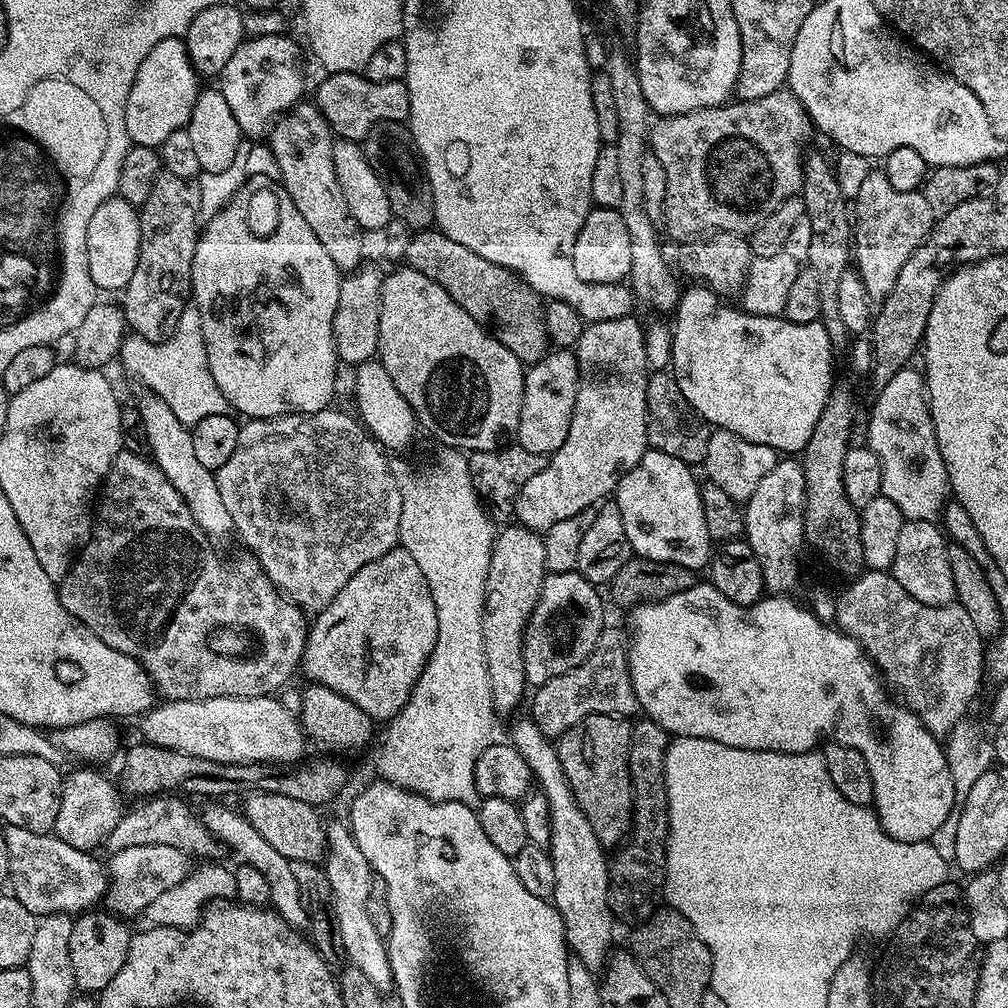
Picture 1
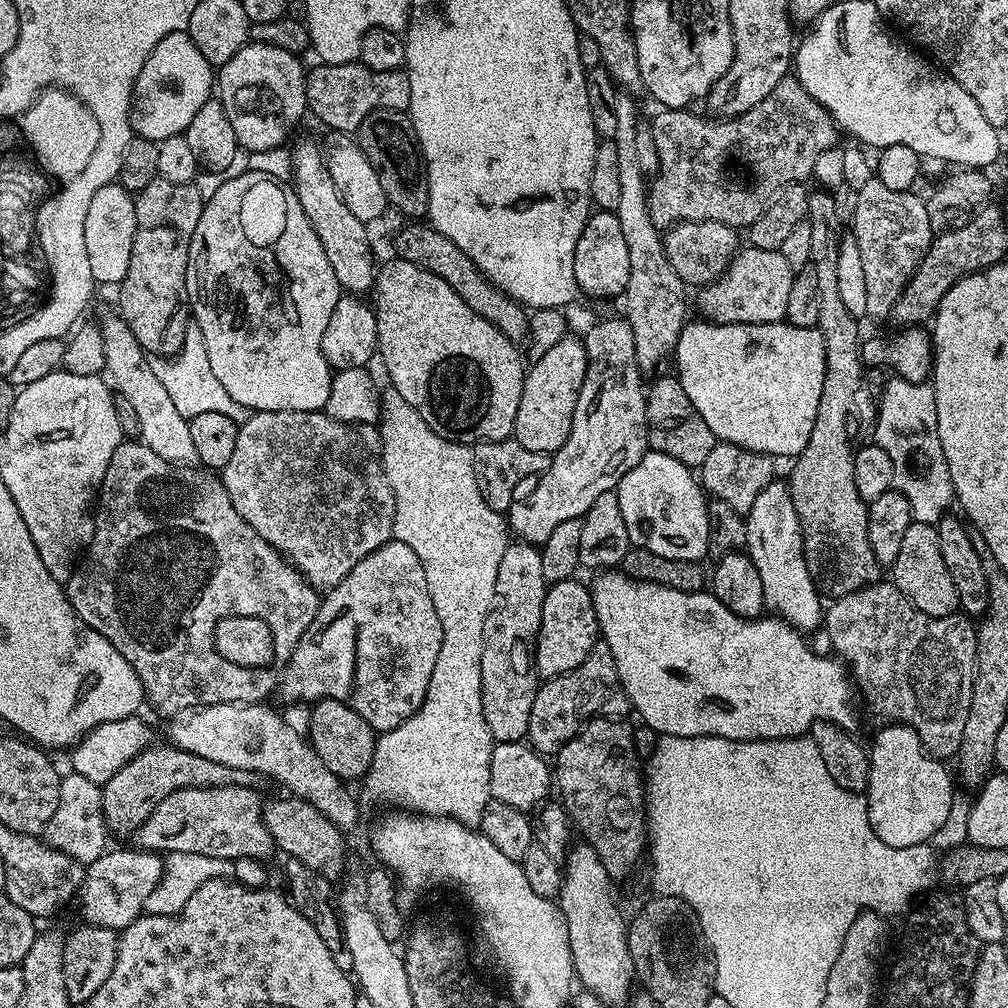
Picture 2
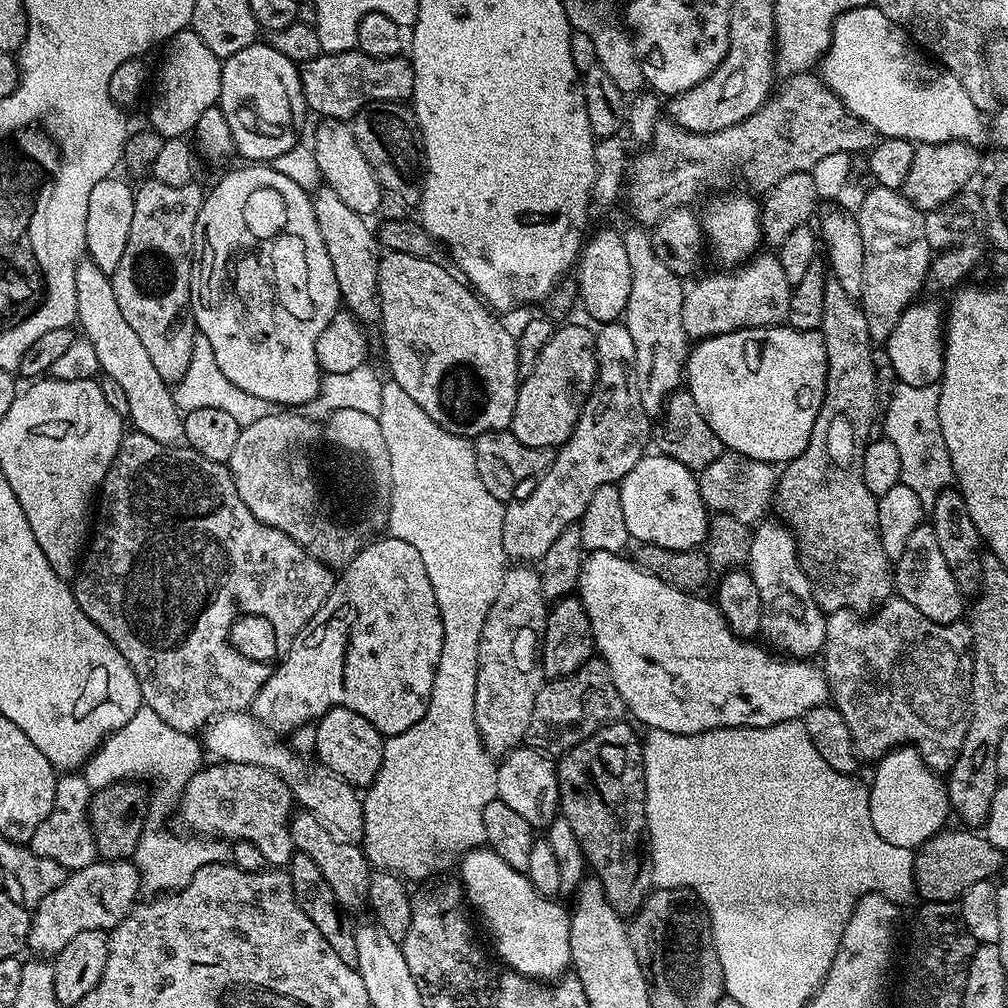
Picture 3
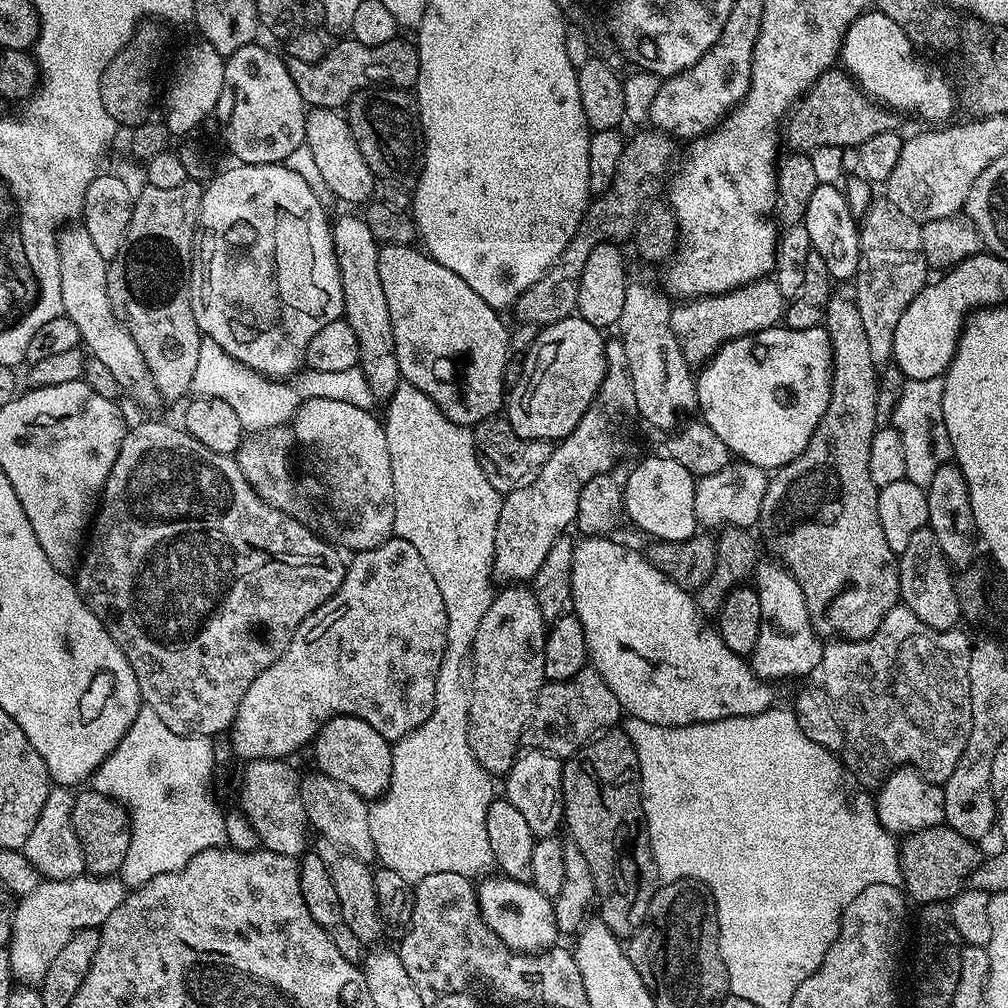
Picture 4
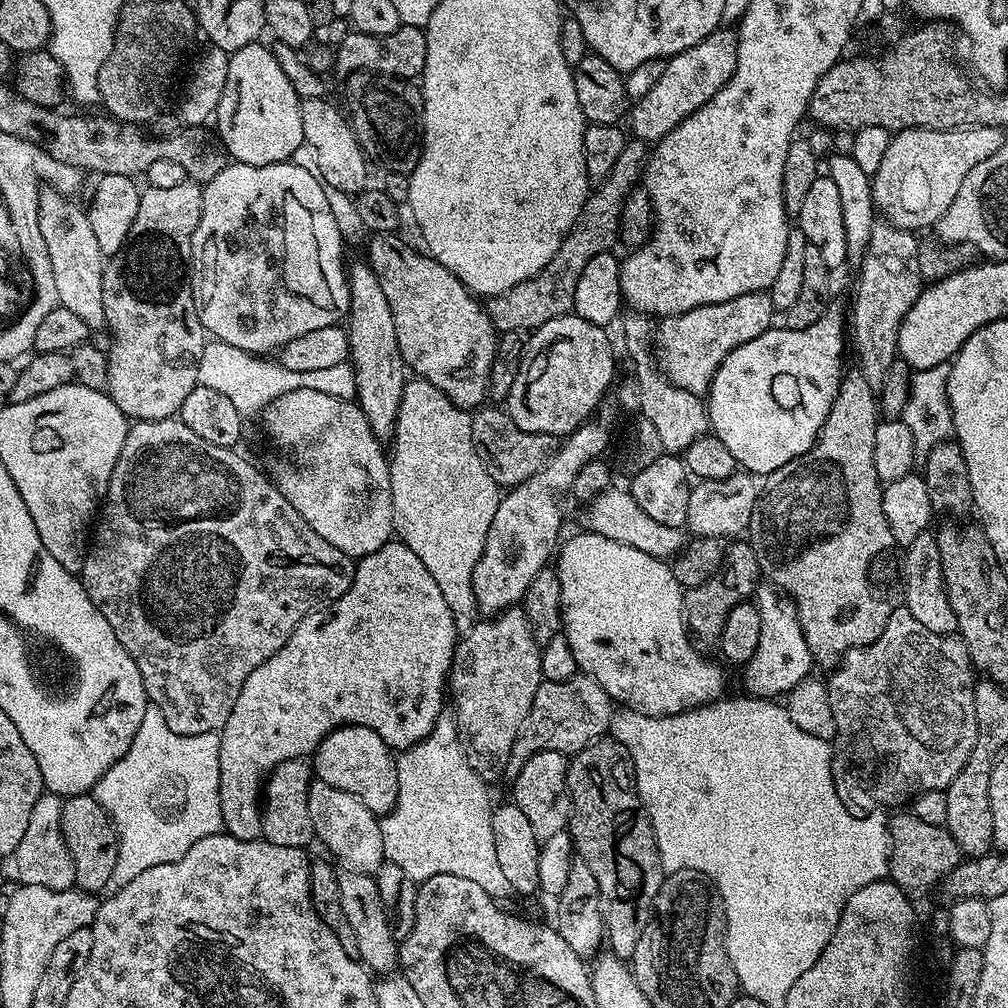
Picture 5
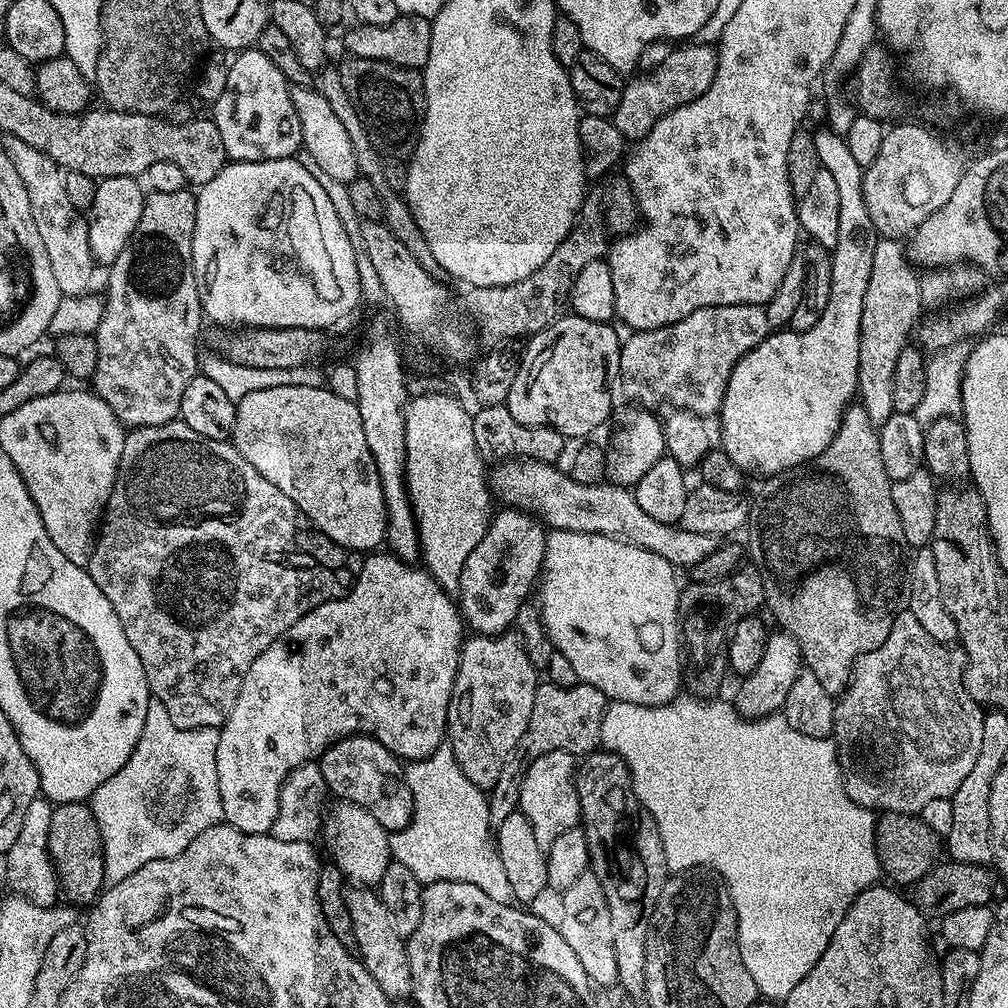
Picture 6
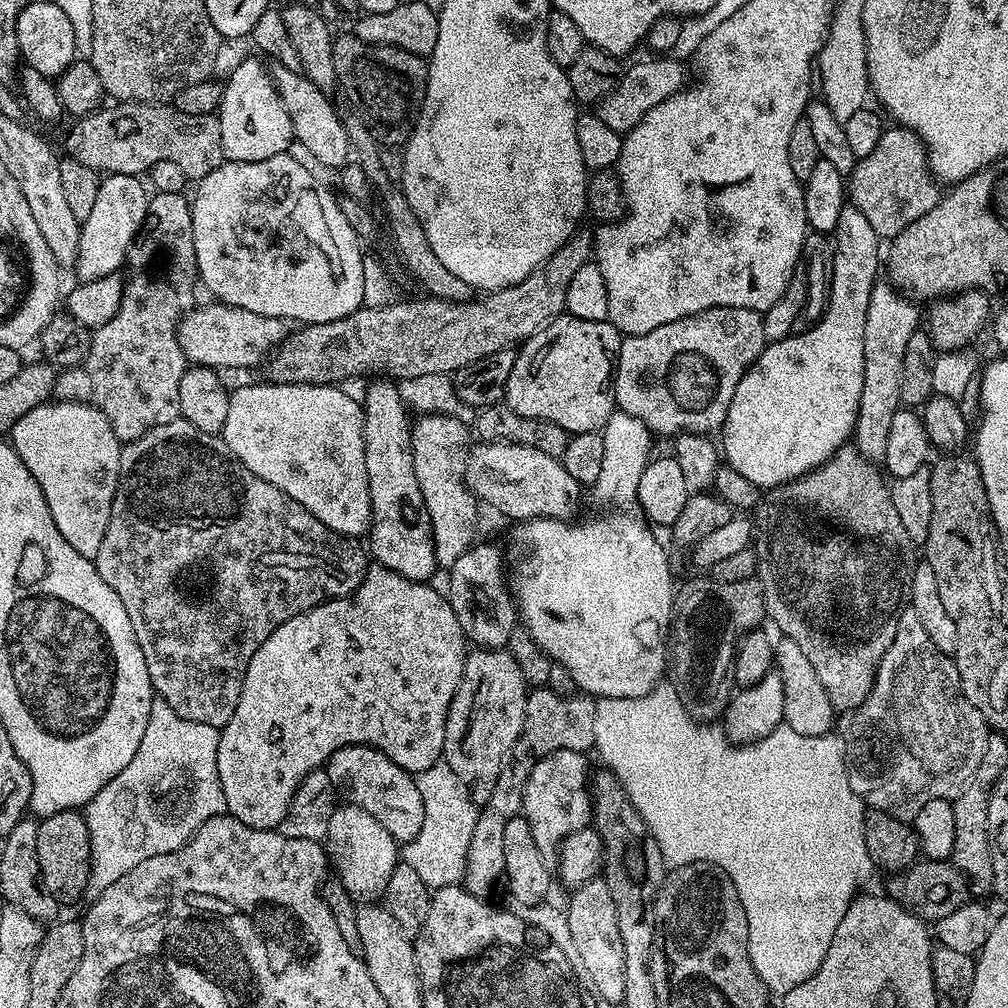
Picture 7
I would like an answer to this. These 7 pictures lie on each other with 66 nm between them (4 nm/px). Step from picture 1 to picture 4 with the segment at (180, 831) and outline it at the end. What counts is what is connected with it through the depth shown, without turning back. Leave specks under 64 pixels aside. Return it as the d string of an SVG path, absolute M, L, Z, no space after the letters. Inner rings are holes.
M287 759L249 760L243 765L244 773L240 776L239 811L250 822L258 834L261 845L274 854L301 857L308 844L310 825L308 815L302 806L300 789L301 773Z

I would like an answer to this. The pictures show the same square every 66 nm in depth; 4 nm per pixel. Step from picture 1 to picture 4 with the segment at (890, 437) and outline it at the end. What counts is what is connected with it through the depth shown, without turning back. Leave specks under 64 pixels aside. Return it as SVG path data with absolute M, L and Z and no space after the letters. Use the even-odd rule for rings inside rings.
M943 376L927 378L921 381L908 380L902 390L902 398L898 398L897 408L893 412L891 427L898 430L898 434L902 438L902 451L906 457L906 474L904 475L904 479L914 482L919 488L925 490L930 486L934 474L938 474L940 467L949 463L950 457L952 456L950 434L946 434L946 422L942 418L943 393Z

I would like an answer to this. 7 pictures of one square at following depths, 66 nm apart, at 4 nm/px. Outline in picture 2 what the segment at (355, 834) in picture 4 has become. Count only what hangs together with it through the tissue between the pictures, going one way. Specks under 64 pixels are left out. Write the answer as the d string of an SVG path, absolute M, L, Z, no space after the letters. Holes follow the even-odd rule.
M261 702L258 704L207 704L205 708L193 708L189 711L180 713L179 716L171 717L170 723L172 724L168 728L167 739L171 741L175 747L186 750L190 754L198 754L201 758L210 758L210 762L222 762L222 766L234 766L238 770L250 770L251 772L259 772L261 777L268 778L270 776L272 779L277 780L282 787L285 788L285 793L297 796L299 800L305 800L310 802L310 806L314 806L314 810L318 810L320 813L326 817L330 823L341 830L349 830L356 824L356 819L360 816L361 805L358 803L356 805L356 800L354 797L348 793L349 785L345 781L339 780L337 776L334 775L330 770L326 770L326 762L322 762L322 758L318 758L318 754L313 750L311 743L303 735L300 736L275 712L272 708L267 708L269 705L267 703Z

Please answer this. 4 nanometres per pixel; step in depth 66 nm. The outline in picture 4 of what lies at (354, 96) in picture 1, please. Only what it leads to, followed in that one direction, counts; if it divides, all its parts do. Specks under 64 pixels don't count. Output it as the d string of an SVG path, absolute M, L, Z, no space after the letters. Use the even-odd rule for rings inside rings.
M354 38L340 40L327 49L325 56L318 62L302 62L301 59L287 57L290 78L298 86L308 108L343 109L352 95L361 88L384 86L390 88L415 89L420 73L420 59L415 43L408 44L403 38L387 40L382 46L366 46Z

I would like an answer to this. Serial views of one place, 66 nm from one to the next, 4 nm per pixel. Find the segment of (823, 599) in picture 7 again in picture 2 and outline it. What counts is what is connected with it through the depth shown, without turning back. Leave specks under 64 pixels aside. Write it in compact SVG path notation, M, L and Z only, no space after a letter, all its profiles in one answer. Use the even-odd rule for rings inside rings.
M812 190L808 193L807 221L810 224L810 262L818 277L818 322L816 327L822 334L826 350L826 374L822 382L822 398L818 402L818 414L814 430L810 430L810 442L795 457L792 473L786 476L790 494L794 498L794 510L798 510L798 522L802 526L804 539L804 557L817 589L825 597L835 598L857 592L867 584L877 583L881 579L882 565L876 561L874 550L870 548L870 530L868 529L869 501L858 494L854 484L854 458L856 457L856 435L860 432L860 391L865 391L866 367L860 357L862 335L861 321L842 302L838 294L838 258L840 257L840 212L836 209L835 195L827 190Z

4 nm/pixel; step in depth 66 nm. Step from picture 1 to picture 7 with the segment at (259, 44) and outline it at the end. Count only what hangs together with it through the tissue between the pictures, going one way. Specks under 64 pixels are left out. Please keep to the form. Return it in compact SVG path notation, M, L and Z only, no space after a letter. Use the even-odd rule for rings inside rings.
M260 60L242 61L226 79L220 99L218 119L222 130L222 150L225 161L234 164L262 162L266 158L282 156L294 144L290 114L272 85L271 71L266 64L264 68L265 61Z

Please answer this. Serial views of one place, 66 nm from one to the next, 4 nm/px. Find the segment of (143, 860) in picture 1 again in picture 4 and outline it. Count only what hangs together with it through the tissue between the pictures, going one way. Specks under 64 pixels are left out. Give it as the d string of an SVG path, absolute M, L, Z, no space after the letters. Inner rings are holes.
M85 874L69 880L44 880L34 890L19 897L12 913L12 941L7 946L13 977L24 986L39 985L46 970L50 970L50 962L54 962L58 950L62 950L62 946L66 946L66 942L70 942L70 938L78 934L78 930L99 929L100 925L106 922L106 918L114 914L114 910L122 903L125 895L123 879L116 876Z

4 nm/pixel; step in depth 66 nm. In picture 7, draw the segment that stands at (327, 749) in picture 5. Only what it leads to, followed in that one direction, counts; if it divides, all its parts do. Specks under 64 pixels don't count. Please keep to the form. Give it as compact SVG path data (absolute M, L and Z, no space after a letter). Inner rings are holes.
M369 744L342 746L342 750L334 750L328 759L326 771L337 793L355 808L366 810L366 814L378 818L397 842L412 840L422 830L424 803L422 794L418 794L416 776L390 762L390 758L377 748L371 748Z

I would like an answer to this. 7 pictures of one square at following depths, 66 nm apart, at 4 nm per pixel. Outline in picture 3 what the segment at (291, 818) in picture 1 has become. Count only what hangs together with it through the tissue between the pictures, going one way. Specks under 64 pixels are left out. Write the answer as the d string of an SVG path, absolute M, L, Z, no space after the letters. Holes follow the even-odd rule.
M303 810L297 811L290 821L292 829L292 846L295 851L302 854L310 854L314 858L318 870L322 870L322 878L330 882L330 890L334 890L336 903L341 909L364 908L368 895L368 877L370 875L370 865L363 847L354 844L343 844L330 834L330 830L324 829L318 823L318 818L314 814Z

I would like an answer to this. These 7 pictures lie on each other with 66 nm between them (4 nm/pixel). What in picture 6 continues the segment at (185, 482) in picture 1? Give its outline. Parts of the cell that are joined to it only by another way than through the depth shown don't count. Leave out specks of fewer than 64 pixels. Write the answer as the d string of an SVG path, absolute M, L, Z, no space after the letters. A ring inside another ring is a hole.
M5 135L2 146L14 170L18 170L18 178L22 178L34 226L42 238L42 246L46 246L50 270L54 270L54 278L58 281L61 293L65 296L85 295L91 289L88 287L92 284L94 269L88 222L85 213L72 205L70 197L66 195L64 172L49 156L42 154L42 150L34 150L34 146L28 146L22 142L22 138Z

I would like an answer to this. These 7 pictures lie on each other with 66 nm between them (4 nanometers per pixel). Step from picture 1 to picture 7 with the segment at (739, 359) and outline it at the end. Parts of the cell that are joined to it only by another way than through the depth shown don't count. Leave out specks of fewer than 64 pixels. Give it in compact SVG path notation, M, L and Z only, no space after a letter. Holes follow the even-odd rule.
M838 220L834 238L848 240L848 244L834 244L834 279L832 287L828 293L828 306L824 309L819 320L811 325L804 332L797 332L787 336L784 340L771 341L760 351L760 357L748 367L742 382L738 382L738 390L734 390L734 398L730 402L730 410L724 419L722 435L722 456L727 467L738 470L742 478L750 478L762 490L777 488L779 484L790 482L794 478L804 476L808 472L813 472L818 466L822 466L838 449L845 447L849 443L856 427L856 415L858 414L858 402L862 398L862 338L864 337L864 315L868 305L868 295L872 289L874 281L877 279L876 268L876 244L878 237L874 234L874 229L869 226L864 228L864 220Z

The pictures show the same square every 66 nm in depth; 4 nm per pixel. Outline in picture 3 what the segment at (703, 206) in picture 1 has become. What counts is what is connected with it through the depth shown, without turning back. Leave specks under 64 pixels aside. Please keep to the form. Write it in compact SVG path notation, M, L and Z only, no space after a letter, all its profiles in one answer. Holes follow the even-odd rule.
M811 71L800 72L797 76L787 77L784 85L775 89L768 103L763 104L750 118L721 132L691 132L670 119L658 121L654 126L651 145L641 151L644 153L637 160L635 157L631 161L626 177L628 208L641 220L637 220L641 225L655 226L673 208L695 205L700 192L720 187L732 172L744 176L753 193L767 194L774 185L782 182L782 178L786 178L786 174L811 172L816 162L838 151L867 153L877 140L873 128L856 119L819 75Z

